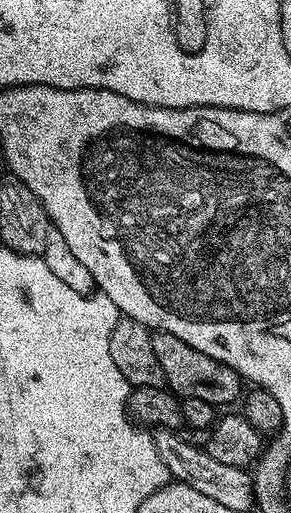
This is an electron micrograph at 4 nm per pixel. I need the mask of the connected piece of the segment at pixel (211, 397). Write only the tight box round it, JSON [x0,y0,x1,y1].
[151,332,244,407]

